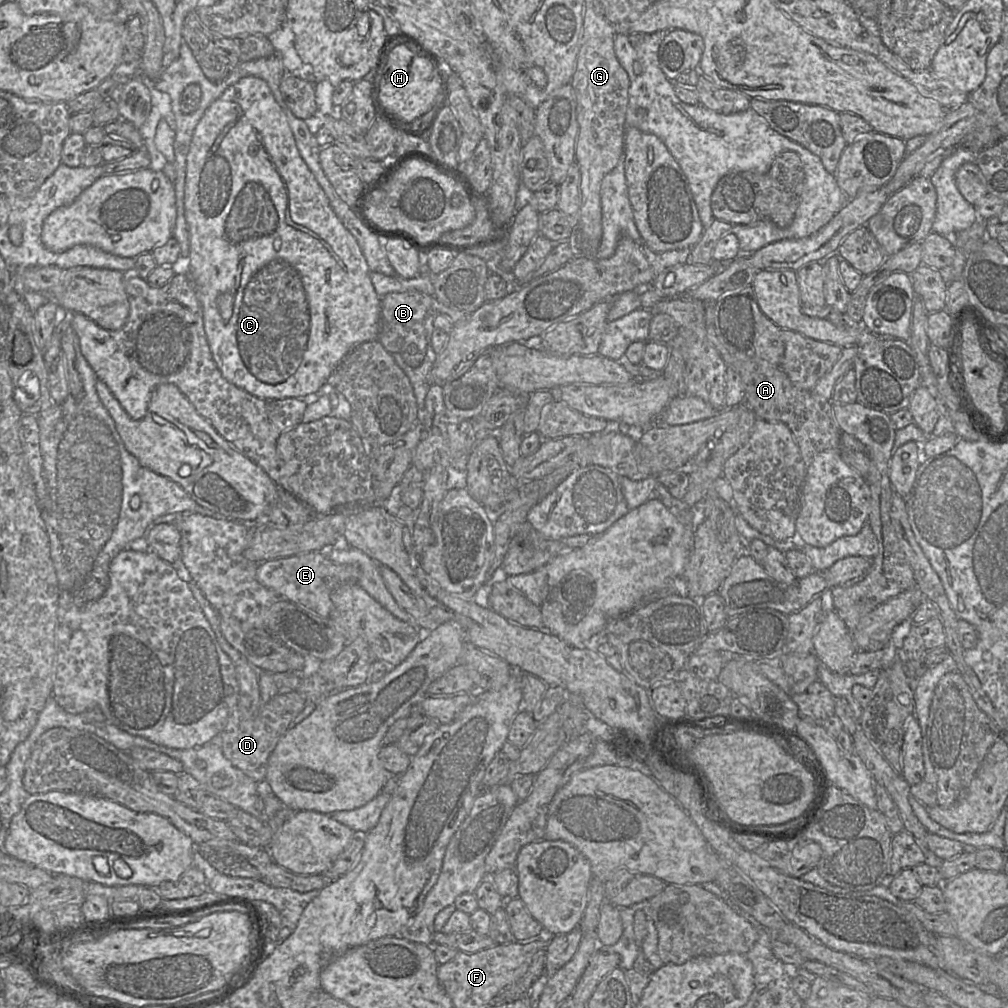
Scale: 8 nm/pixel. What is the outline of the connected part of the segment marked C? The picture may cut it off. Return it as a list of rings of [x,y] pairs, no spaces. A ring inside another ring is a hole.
[[[255,76],[241,78],[207,108],[198,122],[186,157],[184,210],[190,240],[189,278],[201,304],[204,330],[212,356],[230,383],[262,399],[303,397],[315,393],[324,385],[347,353],[366,341],[377,339],[381,297],[372,284],[366,259],[301,157],[287,117],[263,79]]]

